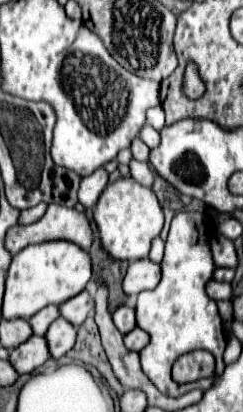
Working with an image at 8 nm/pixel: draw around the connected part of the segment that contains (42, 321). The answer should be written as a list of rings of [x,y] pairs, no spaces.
[[[47,305],[45,309],[41,309],[39,313],[35,313],[31,317],[31,327],[33,327],[33,333],[35,335],[45,335],[49,325],[59,319],[61,313],[59,313],[59,305]]]

